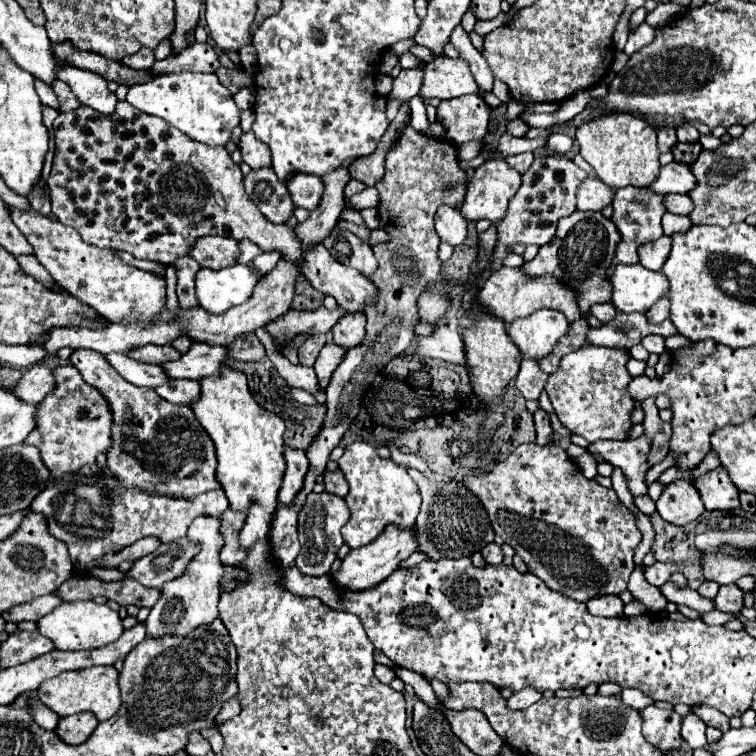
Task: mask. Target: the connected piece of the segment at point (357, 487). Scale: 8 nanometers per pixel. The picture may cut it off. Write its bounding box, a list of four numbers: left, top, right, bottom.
[338,441,420,549]

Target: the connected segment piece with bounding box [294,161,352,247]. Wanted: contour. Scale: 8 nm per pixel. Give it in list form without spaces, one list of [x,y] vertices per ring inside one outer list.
[[[344,161],[340,169],[334,169],[332,173],[326,173],[322,177],[324,193],[320,205],[314,211],[310,211],[310,217],[304,223],[298,223],[294,227],[304,247],[322,243],[324,237],[328,237],[328,233],[332,231],[332,225],[338,223],[338,215],[344,209],[344,187],[350,181],[350,165],[352,161]]]

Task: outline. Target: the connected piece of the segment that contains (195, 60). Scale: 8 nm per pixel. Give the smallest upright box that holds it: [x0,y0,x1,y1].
[150,43,220,77]

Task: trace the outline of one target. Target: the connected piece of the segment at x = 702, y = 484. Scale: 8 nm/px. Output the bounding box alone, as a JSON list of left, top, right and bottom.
[694,467,740,511]

